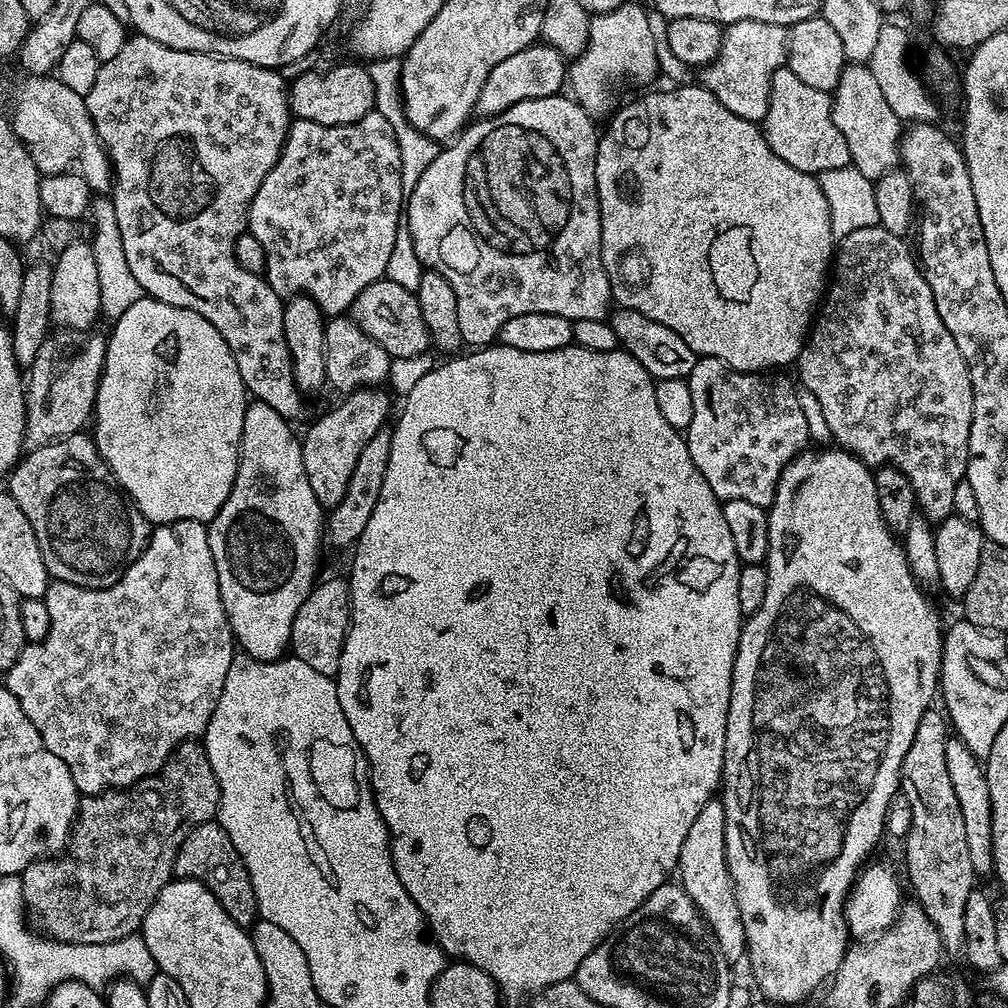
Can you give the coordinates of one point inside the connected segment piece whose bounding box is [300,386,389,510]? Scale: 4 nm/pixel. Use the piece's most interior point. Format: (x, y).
(334, 442)

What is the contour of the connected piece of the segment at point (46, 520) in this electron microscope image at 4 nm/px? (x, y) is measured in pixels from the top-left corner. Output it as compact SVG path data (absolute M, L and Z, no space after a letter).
M81 430L31 449L28 457L25 455L12 469L6 488L14 502L22 506L22 514L26 514L30 526L34 526L34 538L38 538L38 550L42 550L52 580L77 584L79 588L109 588L144 553L150 524L116 483L114 474L96 449L95 439L86 433Z

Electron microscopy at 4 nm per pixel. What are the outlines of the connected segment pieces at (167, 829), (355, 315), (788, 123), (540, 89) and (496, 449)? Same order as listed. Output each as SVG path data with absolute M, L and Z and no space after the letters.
M195 739L185 740L155 776L137 781L132 790L107 790L99 795L84 796L76 810L76 823L72 826L66 856L80 860L78 864L92 866L92 880L96 880L96 888L114 890L114 898L108 900L118 900L118 896L122 896L120 900L124 900L126 906L134 906L130 902L138 898L138 890L144 892L152 886L146 882L152 882L154 874L160 874L156 880L173 879L176 853L184 845L190 830L199 824L209 823L217 815L219 807L220 787L203 743Z
M387 278L370 282L370 286L366 286L358 298L354 298L350 315L359 328L366 330L366 334L370 334L370 338L374 338L382 350L397 360L414 360L423 357L427 353L424 351L429 351L428 331L426 322L422 322L418 298L415 292L406 290L406 286L398 286L398 282Z
M786 66L776 71L772 79L762 131L770 150L774 150L782 162L790 162L794 170L819 174L851 165L850 146L846 146L842 130L834 126L831 95L814 90L814 86L806 86L806 82Z
M534 43L494 66L487 75L482 90L479 91L478 102L474 108L475 115L480 118L496 116L518 102L529 101L530 98L555 96L563 89L566 79L565 57L548 44Z
M500 344L500 345L499 345L499 346L485 346L485 347L481 347L481 348L480 348L480 349L479 349L479 350L472 350L472 351L469 351L469 352L470 352L470 354L469 354L469 356L464 356L464 355L465 355L465 354L460 354L460 355L457 355L457 356L456 356L456 357L455 357L455 358L448 358L448 359L445 359L445 360L448 360L448 361L446 361L446 362L445 362L445 364L439 364L439 363L437 363L437 364L436 364L436 365L435 365L435 366L433 366L433 368L432 368L432 369L431 369L431 370L430 370L430 371L429 371L429 372L428 372L428 373L427 373L427 374L425 374L425 376L423 376L423 377L422 377L422 378L421 378L421 380L419 380L419 381L418 381L418 383L416 383L416 385L414 385L414 390L410 390L410 391L409 391L409 392L407 392L407 394L406 394L406 395L405 395L405 396L404 396L404 397L403 397L403 400L404 400L404 409L402 409L402 410L401 410L401 412L400 412L400 417L398 417L398 418L397 418L397 420L396 420L396 428L395 428L395 427L393 427L393 428L392 428L392 429L391 429L391 433L392 433L392 445L391 445L391 446L390 446L390 462L389 462L389 463L388 463L388 465L387 465L387 466L386 466L386 478L382 478L382 490L381 490L381 491L380 491L380 493L379 493L379 494L378 494L378 506L374 506L374 514L370 514L370 522L366 522L366 530L362 530L362 534L361 534L361 535L360 535L360 538L359 538L359 540L357 540L357 541L356 541L356 543L355 543L355 545L354 545L354 551L353 551L353 552L352 552L352 553L351 553L351 555L352 555L352 554L353 554L353 556L352 556L352 576L351 576L351 575L349 575L349 576L348 576L348 577L347 577L347 582L348 582L348 603L349 603L349 605L350 605L350 615L349 615L349 617L348 617L348 633L347 633L347 634L346 634L346 635L345 635L345 636L344 636L344 645L343 645L343 646L342 646L342 654L341 654L341 655L340 655L340 661L339 661L339 662L338 662L338 670L337 670L337 671L336 671L336 675L335 675L335 677L334 677L334 679L335 679L335 682L336 682L336 689L337 689L337 690L338 690L338 702L339 702L339 703L340 703L340 705L341 705L341 706L342 706L342 710L343 710L343 711L344 711L344 713L345 713L345 714L346 714L346 722L350 722L350 730L354 730L354 738L358 738L358 742L359 742L359 743L360 743L360 745L361 745L361 746L362 746L362 750L363 750L363 751L364 751L364 756L365 756L365 757L366 757L366 758L367 758L367 760L368 760L368 774L369 774L369 777L370 777L370 779L371 779L371 782L372 782L372 793L373 793L373 794L374 794L374 798L375 798L375 799L376 799L376 805L377 805L377 806L378 806L378 810L379 810L379 811L380 811L380 817L381 817L381 818L382 818L382 819L384 819L384 821L385 821L385 822L386 822L386 826L387 826L387 827L388 827L388 834L389 834L389 837L390 837L390 839L391 839L391 842L392 842L392 864L393 864L393 866L395 866L395 868L396 868L396 873L397 873L397 874L398 874L398 878L399 878L399 879L400 879L400 881L401 881L401 882L402 882L402 886L406 886L406 890L407 890L407 891L408 891L408 893L409 893L409 894L410 894L410 898L414 898L414 902L415 902L415 903L416 903L416 905L417 905L417 906L418 906L418 910L419 910L419 911L420 911L420 913L421 913L421 914L422 914L422 915L424 915L424 919L425 919L425 921L426 921L426 924L427 924L427 927L428 927L428 928L429 928L429 929L430 929L430 935L431 935L431 937L432 937L432 939L433 939L433 940L435 940L435 941L436 941L436 943L437 943L437 944L439 944L439 946L440 946L440 948L441 948L441 950L443 950L443 951L444 951L444 954L445 954L445 957L448 957L448 958L451 958L451 959L452 959L452 960L453 960L453 961L456 961L456 962L463 962L463 963L465 963L465 964L473 964L473 965L474 965L474 966L478 966L478 970L482 970L482 971L483 971L483 972L485 972L485 973L486 973L486 974L490 974L490 978L491 978L491 979L492 979L492 981L494 981L494 983L495 983L495 984L496 984L496 986L497 986L497 988L499 988L499 989L500 989L500 995L501 995L501 997L503 997L503 999L504 999L504 1000L505 1000L505 1001L507 1001L507 1003L508 1003L508 1000L509 1000L509 1002L510 1002L510 1003L512 1003L512 1004L516 1004L516 1003L518 1003L518 1002L519 1002L519 1000L524 1000L524 999L525 999L525 1000L524 1000L524 1001L527 1001L527 1000L528 1000L528 999L529 999L529 998L531 998L531 997L533 997L533 996L535 996L535 995L536 995L536 993L538 993L538 992L540 992L540 991L542 991L542 989L544 989L544 988L545 988L545 987L546 987L546 986L550 986L550 985L551 985L551 984L553 984L553 983L554 983L554 982L562 982L562 981L563 981L563 980L570 980L570 979L573 979L573 977L575 977L575 976L576 976L576 975L577 975L577 973L579 973L579 970L580 970L580 963L581 963L581 962L583 962L583 961L584 961L584 959L585 959L585 958L586 958L586 954L590 954L590 953L591 953L591 952L592 952L592 951L593 951L593 950L595 950L595 949L596 949L596 948L597 948L597 946L599 946L599 944L600 944L600 943L601 943L601 942L603 942L603 941L604 941L604 940L607 940L607 939L608 939L608 937L609 937L609 936L611 936L611 935L613 935L613 933L615 933L615 932L616 932L616 931L617 931L617 929L619 929L619 927L620 927L620 925L621 925L621 924L623 924L623 923L624 923L624 921L625 921L625 920L627 920L627 918L628 918L628 916L629 916L629 914L630 914L630 913L632 913L632 912L633 912L633 911L634 911L634 910L638 910L638 906L642 906L642 902L646 902L646 898L650 898L650 894L654 894L654 890L658 890L658 886L662 886L662 885L663 885L663 884L666 884L666 883L669 883L669 880L670 880L670 877L671 877L671 876L668 876L668 875L670 875L670 874L671 874L671 872L672 872L672 875L673 875L673 873L675 873L675 872L676 872L676 871L677 871L677 868L678 868L678 865L679 865L679 863L680 863L680 855L681 855L681 854L682 854L682 842L686 842L686 834L687 834L687 833L688 833L688 832L689 832L689 830L690 830L690 825L692 825L692 823L694 823L694 818L698 818L698 813L699 813L699 812L700 812L700 811L702 811L702 806L706 806L706 802L707 802L707 801L708 801L708 800L710 800L710 799L713 799L713 797L715 797L715 796L716 796L716 795L717 795L717 792L718 792L718 789L719 789L719 788L720 788L720 787L721 787L721 784L722 784L722 777L723 777L723 775L724 775L724 747L725 747L725 746L726 746L726 718L727 718L727 717L728 717L728 711L729 711L729 710L730 710L730 690L731 690L731 689L732 689L732 671L733 671L733 670L734 670L734 662L735 662L735 661L736 661L736 651L737 651L737 650L738 650L738 642L739 642L739 641L740 641L740 629L741 629L741 627L742 627L742 617L741 617L741 615L740 615L740 607L739 607L739 606L738 606L738 574L739 574L739 573L740 573L740 569L741 569L741 567L742 567L742 561L741 561L741 559L740 559L740 555L739 555L739 554L738 554L738 550L737 550L737 549L736 549L736 547L735 547L735 546L734 546L734 538L733 538L733 537L732 537L732 535L731 535L731 534L730 534L730 526L726 526L726 518L725 518L725 517L724 517L724 506L723 506L723 503L722 503L722 502L721 502L721 500L719 500L719 498L718 498L718 497L717 497L717 496L716 496L716 495L715 495L715 494L714 494L714 490L710 490L710 482L706 482L706 478L702 478L702 474L701 474L701 473L700 473L700 471L699 471L699 470L698 470L698 466L694 466L694 458L690 458L690 450L689 450L689 449L688 449L688 442L687 442L687 439L685 439L685 437L684 437L684 436L683 436L683 435L682 435L682 432L681 432L681 429L678 429L678 428L675 428L675 427L674 427L674 426L670 426L670 422L666 422L666 418L662 418L662 413L660 413L660 412L659 412L659 411L658 411L658 402L657 402L657 401L656 401L656 399L655 399L655 398L654 398L654 390L655 390L655 389L656 389L656 380L655 380L655 379L654 379L654 377L653 377L653 376L651 376L651 375L650 375L650 373L649 373L649 372L647 372L647 371L646 371L646 369L644 369L644 367L643 367L643 366L642 366L642 362L638 362L638 358L634 358L634 357L633 357L633 356L631 356L631 354L629 354L629 353L628 353L628 352L625 352L625 351L623 351L623 350L617 350L617 351L614 351L614 352L603 352L603 351L602 351L602 350L586 350L586 349L585 349L585 348L578 348L578 347L575 347L575 346L569 346L569 347L567 347L567 348L559 348L559 349L558 349L558 350L546 350L546 351L545 351L545 352L531 352L531 351L530 351L530 350L514 350L514 349L513 349L513 348L511 348L511 347L510 347L510 346L506 346L506 345L505 345L505 344Z

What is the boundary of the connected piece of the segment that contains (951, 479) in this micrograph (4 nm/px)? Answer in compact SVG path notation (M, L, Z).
M875 226L855 230L852 234L841 239L834 252L834 271L826 288L826 295L819 305L813 319L808 339L800 352L798 367L804 392L814 394L822 405L822 415L826 417L826 426L830 426L832 440L843 451L857 456L862 463L875 470L891 466L902 470L906 478L910 478L910 486L916 495L916 506L919 515L931 522L939 522L953 515L956 504L956 491L962 488L968 475L968 447L970 446L970 426L972 425L972 387L970 374L966 366L966 358L962 358L962 350L958 350L958 342L954 342L954 334L946 330L942 318L938 314L938 306L934 306L934 294L930 294L930 286L921 272L913 249L904 245L905 241L899 236L890 234L886 229Z

